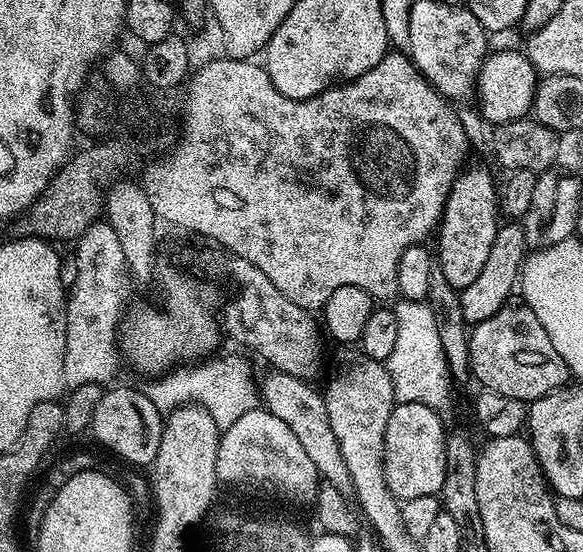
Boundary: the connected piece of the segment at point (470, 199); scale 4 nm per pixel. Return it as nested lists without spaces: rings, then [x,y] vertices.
[[[465,167],[453,182],[448,200],[444,203],[444,213],[440,215],[438,225],[440,241],[434,247],[438,267],[450,286],[459,290],[470,286],[470,282],[478,278],[486,257],[490,254],[490,246],[494,246],[501,216],[497,181],[492,181],[491,174],[484,168]]]

